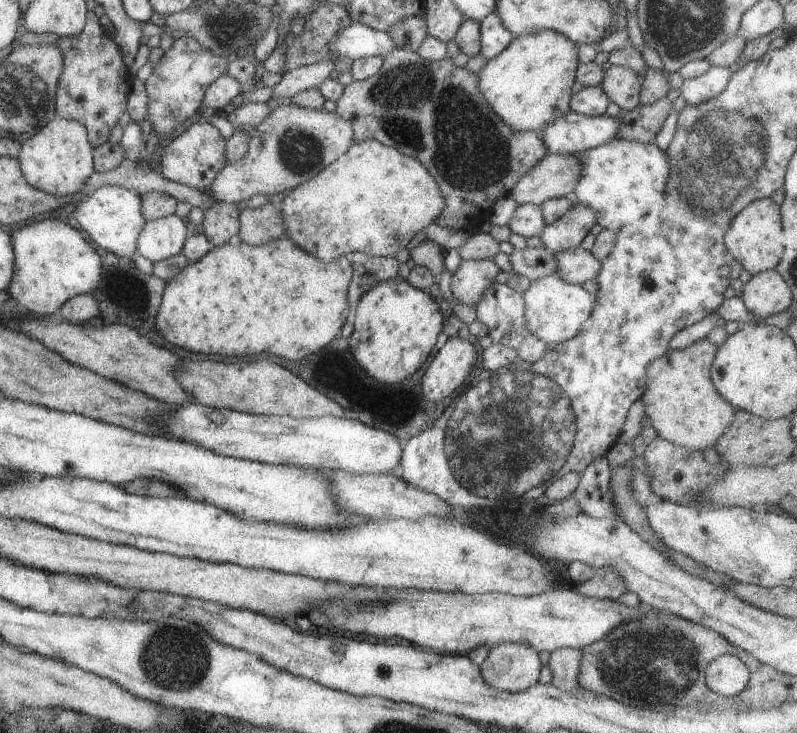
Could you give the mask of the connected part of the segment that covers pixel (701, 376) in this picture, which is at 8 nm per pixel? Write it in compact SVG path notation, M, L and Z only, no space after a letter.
M702 339L680 350L668 350L647 364L647 389L642 396L644 412L660 438L680 447L703 451L715 446L718 437L728 428L736 409L715 390L711 379L711 364L718 347Z

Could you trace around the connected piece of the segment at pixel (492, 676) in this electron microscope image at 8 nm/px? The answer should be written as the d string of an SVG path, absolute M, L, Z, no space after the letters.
M502 643L491 647L480 672L490 687L519 693L539 682L543 669L538 651L522 643Z

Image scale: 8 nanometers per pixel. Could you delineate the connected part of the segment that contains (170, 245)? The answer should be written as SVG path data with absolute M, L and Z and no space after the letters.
M176 214L148 221L137 240L137 252L152 263L182 252L186 224Z

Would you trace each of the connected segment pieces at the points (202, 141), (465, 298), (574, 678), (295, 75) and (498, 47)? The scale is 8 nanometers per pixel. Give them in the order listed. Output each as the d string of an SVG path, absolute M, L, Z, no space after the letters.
M198 122L180 134L177 139L172 140L165 156L164 166L167 179L200 190L208 188L214 182L214 178L218 176L218 172L228 165L227 141L222 135L223 132L212 124Z
M462 259L457 270L451 274L450 290L457 300L474 307L499 271L493 260Z
M560 647L551 652L549 666L552 671L551 685L574 695L582 690L579 686L582 651L570 647Z
M322 60L286 71L282 80L272 88L273 93L270 102L267 104L275 106L304 90L321 86L324 80L330 78L332 70L335 70L335 62L333 60Z
M491 13L481 21L481 52L482 57L491 60L510 46L515 35L504 28L498 14Z

